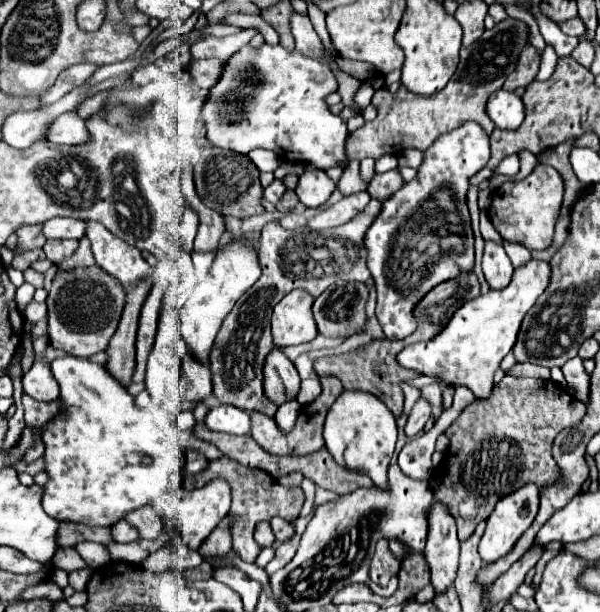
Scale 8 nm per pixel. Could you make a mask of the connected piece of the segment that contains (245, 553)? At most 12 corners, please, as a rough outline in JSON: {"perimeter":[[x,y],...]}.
{"perimeter":[[228,457],[206,469],[232,485],[232,550],[254,563],[255,526],[298,517],[304,493]]}

